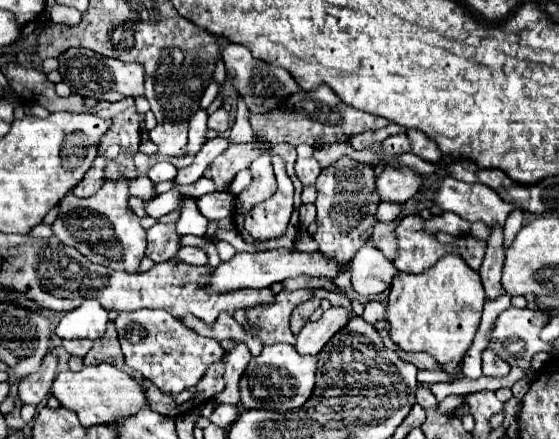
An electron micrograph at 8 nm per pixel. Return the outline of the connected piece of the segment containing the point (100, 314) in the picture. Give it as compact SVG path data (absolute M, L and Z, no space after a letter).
M85 299L77 309L65 311L55 333L59 339L97 339L105 335L107 311L93 299Z

